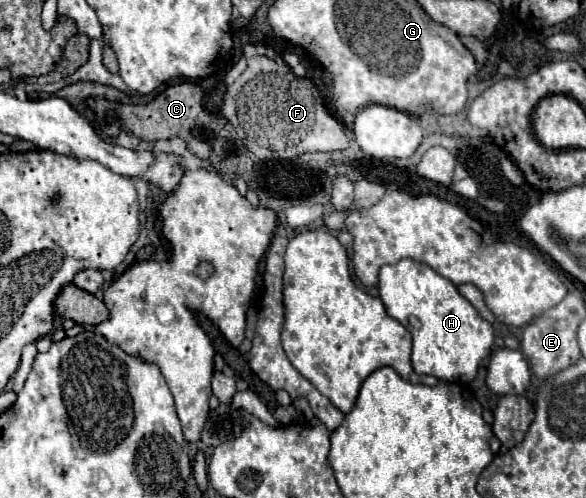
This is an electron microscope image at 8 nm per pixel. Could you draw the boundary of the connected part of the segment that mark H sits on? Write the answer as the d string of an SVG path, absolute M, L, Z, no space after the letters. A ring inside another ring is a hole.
M402 258L396 264L382 266L378 274L378 294L386 306L386 312L412 334L412 368L416 374L430 374L440 380L470 382L476 376L480 362L492 352L494 330L490 322L478 314L478 310L458 292L458 288L448 278L434 272L428 264L416 262L412 258ZM412 320L418 320L420 324L416 326Z

